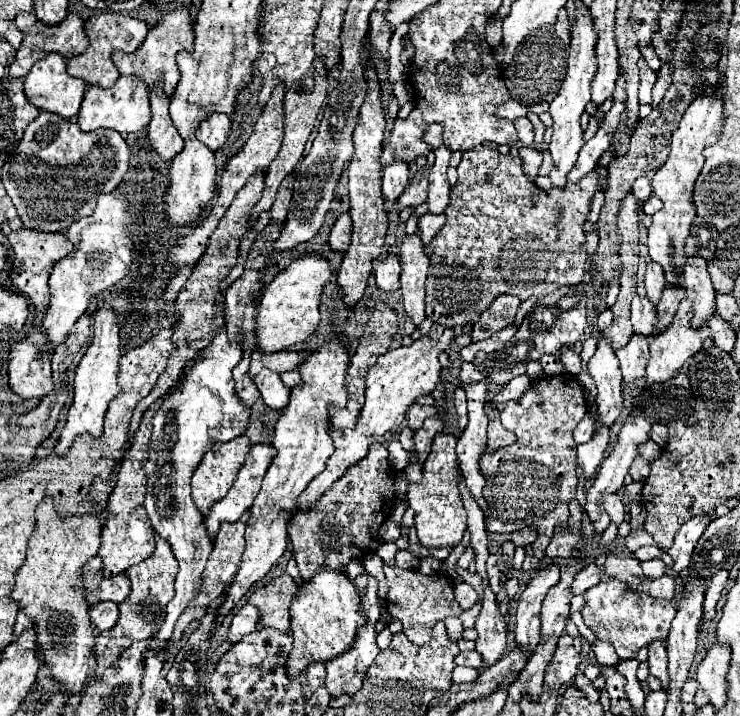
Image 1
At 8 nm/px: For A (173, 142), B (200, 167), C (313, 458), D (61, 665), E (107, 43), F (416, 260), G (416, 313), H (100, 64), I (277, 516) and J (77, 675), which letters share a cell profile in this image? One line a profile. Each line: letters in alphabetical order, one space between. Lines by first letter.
A
B
C I
D J
E H
F G

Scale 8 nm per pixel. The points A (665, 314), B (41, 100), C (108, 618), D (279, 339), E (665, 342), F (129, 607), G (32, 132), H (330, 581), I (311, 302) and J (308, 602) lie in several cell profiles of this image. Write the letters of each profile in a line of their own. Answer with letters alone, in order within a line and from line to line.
A
B
C
D I
E
F
G
H J

